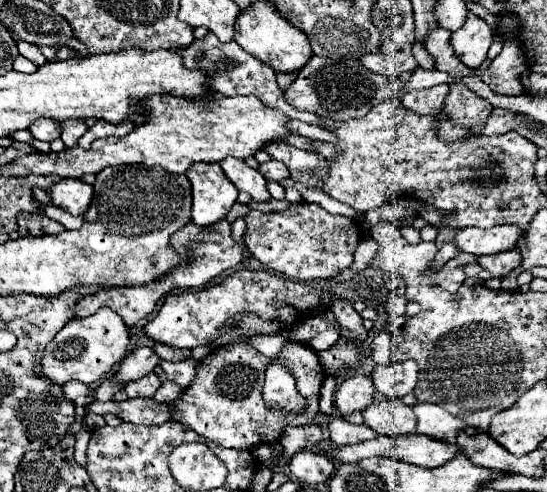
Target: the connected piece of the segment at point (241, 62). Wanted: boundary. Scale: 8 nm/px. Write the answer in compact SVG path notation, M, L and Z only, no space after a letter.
M209 33L205 39L201 41L193 41L191 47L185 47L181 51L183 55L183 61L185 61L185 67L205 67L205 71L209 73L209 87L225 97L235 97L235 95L253 95L257 99L261 99L265 105L269 107L275 107L275 109L281 109L283 113L287 113L291 119L297 119L299 111L289 105L285 99L283 99L283 91L279 89L277 85L277 77L275 77L275 71L261 63L259 59L255 59L253 55L249 55L247 51L243 51L235 41L229 41L229 43L221 43L213 33Z

